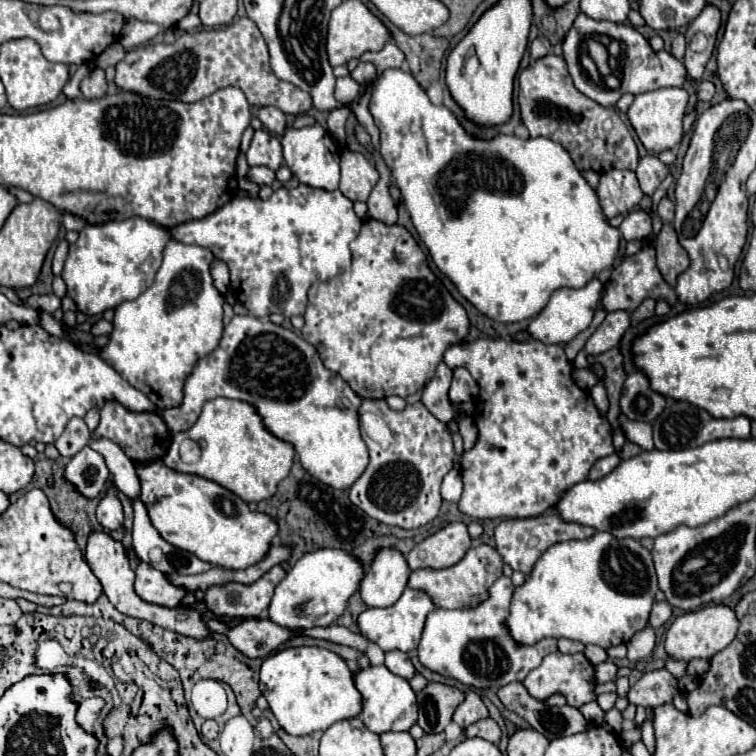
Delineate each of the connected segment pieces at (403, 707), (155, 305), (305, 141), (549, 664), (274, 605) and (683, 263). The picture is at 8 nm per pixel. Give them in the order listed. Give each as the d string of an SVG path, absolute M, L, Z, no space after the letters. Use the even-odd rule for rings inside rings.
M385 665L365 667L355 675L355 687L363 697L361 719L365 727L377 735L385 731L409 731L409 727L417 721L417 701L415 693L409 687L407 679L393 675Z
M171 239L163 251L163 263L155 275L153 285L133 301L125 301L115 309L113 331L109 335L109 345L101 349L101 359L105 359L115 371L127 379L135 389L141 389L157 407L173 407L183 399L183 381L191 373L191 367L203 355L209 355L223 333L223 295L213 285L211 265L217 257L199 245L185 245Z
M311 125L311 127L287 127L283 137L281 137L281 145L283 145L283 157L285 157L285 165L291 169L291 173L305 185L309 187L319 187L319 189L327 189L333 191L339 187L339 157L333 149L337 149L337 145L333 143L333 139L329 137L329 133L319 125Z
M557 651L557 653L549 653L543 659L543 663L525 677L523 685L527 687L527 691L535 699L545 701L549 695L561 693L561 695L565 695L565 699L567 699L567 703L571 707L581 707L583 703L589 703L589 701L595 699L595 693L593 693L593 687L595 687L595 667L587 661L587 657L583 653L569 655L569 653Z
M319 549L307 553L293 565L285 579L277 583L269 605L269 619L287 629L327 627L345 611L347 599L357 591L361 577L363 569L347 551Z
M665 223L655 237L655 251L657 251L657 267L663 275L663 279L673 287L677 283L677 277L689 267L687 251L677 241L675 229Z

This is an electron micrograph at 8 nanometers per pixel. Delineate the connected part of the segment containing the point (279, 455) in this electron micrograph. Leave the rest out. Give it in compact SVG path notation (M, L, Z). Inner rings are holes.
M217 397L203 405L197 423L173 437L163 463L181 473L193 473L239 495L245 503L259 503L271 499L277 491L277 483L285 479L293 465L293 447L277 437L273 437L261 423L259 415L249 403ZM183 439L193 439L201 447L201 457L197 463L183 463L179 455L179 445Z

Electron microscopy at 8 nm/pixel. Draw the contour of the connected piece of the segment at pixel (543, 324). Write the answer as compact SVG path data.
M593 277L585 287L579 287L579 289L569 289L569 287L557 289L551 295L547 307L529 323L529 327L527 327L529 335L541 343L557 343L557 345L569 343L583 329L587 329L591 325L593 313L601 299L601 289L603 289L603 283L597 277Z

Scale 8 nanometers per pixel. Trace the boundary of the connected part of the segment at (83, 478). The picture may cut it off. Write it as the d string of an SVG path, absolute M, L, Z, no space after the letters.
M83 447L67 465L65 477L85 495L85 497L95 497L99 491L103 491L109 471L105 465L103 455L99 455L91 447Z

